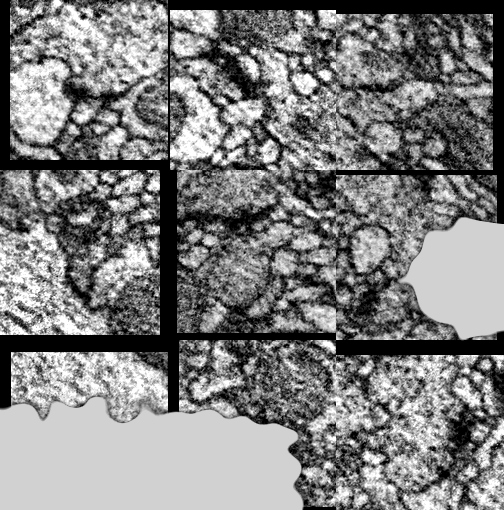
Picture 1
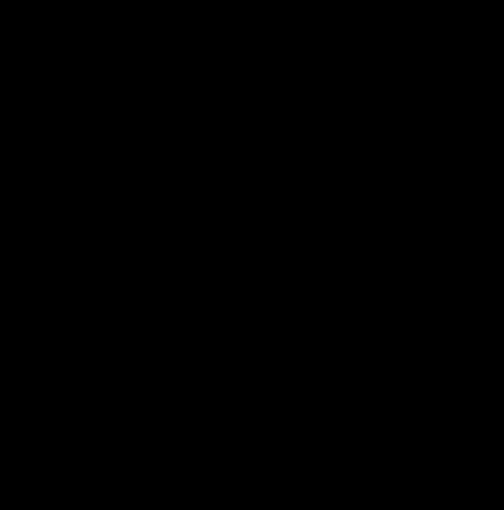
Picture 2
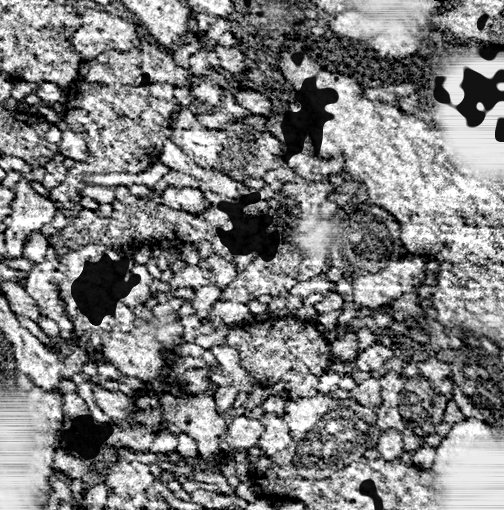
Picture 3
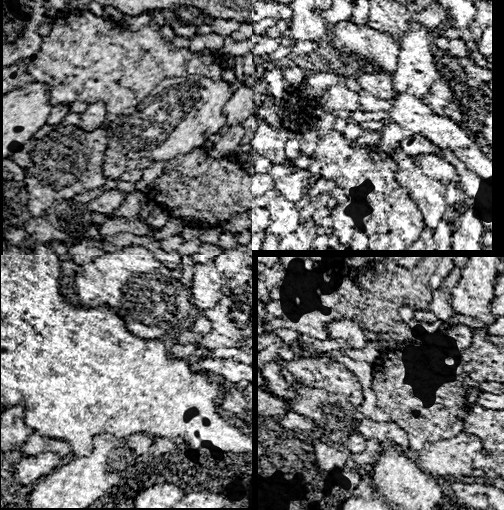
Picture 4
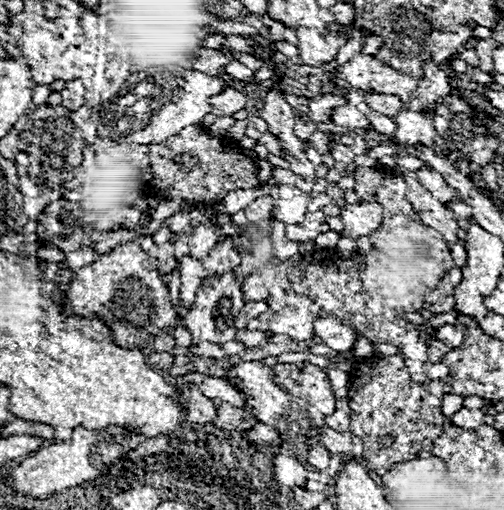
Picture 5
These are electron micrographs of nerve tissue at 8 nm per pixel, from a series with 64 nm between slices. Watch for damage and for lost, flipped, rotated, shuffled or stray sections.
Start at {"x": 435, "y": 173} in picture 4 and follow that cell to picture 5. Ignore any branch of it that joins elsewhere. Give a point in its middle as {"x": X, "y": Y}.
{"x": 433, "y": 182}

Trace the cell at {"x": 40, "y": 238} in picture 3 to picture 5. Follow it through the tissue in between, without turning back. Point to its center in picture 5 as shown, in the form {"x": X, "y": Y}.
{"x": 458, "y": 253}

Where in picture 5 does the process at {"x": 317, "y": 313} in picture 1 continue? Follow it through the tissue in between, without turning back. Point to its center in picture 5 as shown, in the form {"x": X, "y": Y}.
{"x": 331, "y": 332}

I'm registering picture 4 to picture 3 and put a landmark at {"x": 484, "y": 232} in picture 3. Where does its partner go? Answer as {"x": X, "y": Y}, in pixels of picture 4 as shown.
{"x": 32, "y": 340}

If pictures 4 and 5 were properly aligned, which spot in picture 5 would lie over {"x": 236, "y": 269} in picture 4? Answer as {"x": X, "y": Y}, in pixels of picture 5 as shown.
{"x": 224, "y": 263}

